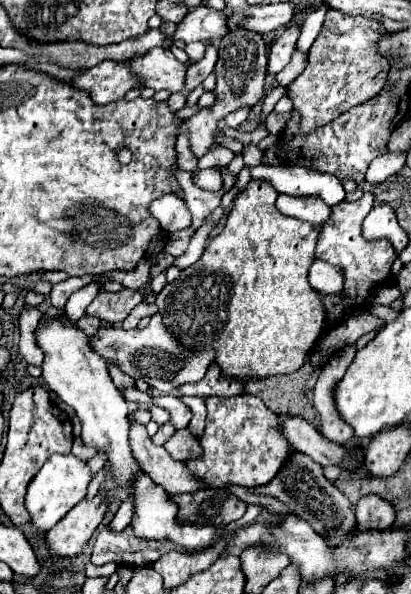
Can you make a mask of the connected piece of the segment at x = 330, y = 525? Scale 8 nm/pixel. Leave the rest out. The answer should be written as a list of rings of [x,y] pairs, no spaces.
[[[292,454],[284,468],[276,474],[272,482],[258,488],[242,488],[242,486],[226,486],[236,498],[240,498],[246,504],[256,504],[266,508],[270,514],[276,514],[278,518],[284,518],[288,514],[296,514],[298,518],[304,518],[318,534],[324,534],[332,546],[340,546],[340,538],[346,538],[354,530],[354,510],[348,498],[324,478],[322,466],[312,462],[306,454]]]

